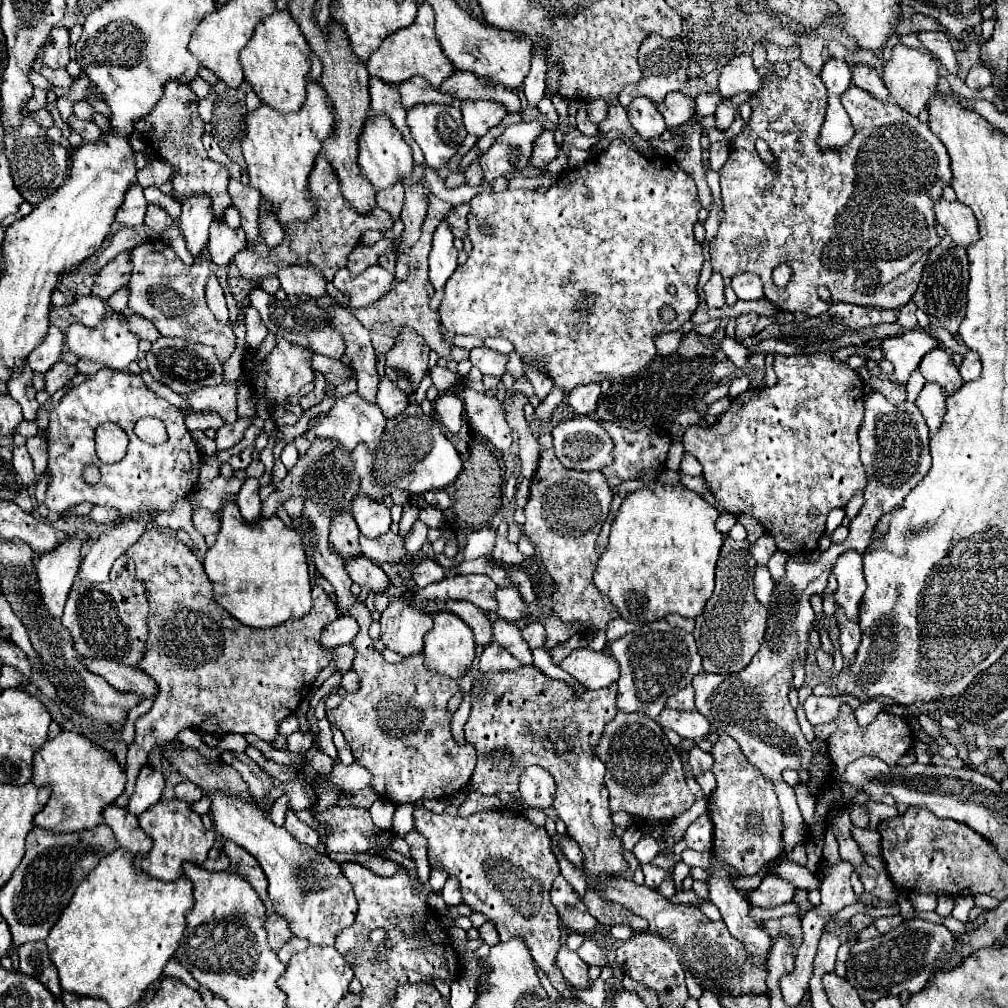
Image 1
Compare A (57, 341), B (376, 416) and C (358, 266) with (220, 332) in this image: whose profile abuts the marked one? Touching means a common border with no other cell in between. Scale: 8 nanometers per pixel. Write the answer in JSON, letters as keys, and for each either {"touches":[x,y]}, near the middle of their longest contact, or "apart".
{"A":"apart","B":"apart","C":"apart"}

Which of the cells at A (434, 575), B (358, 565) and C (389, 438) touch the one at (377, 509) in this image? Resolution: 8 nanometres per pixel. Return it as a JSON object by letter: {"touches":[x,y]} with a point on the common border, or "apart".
{"A":"apart","B":"apart","C":{"touches":[369,498]}}

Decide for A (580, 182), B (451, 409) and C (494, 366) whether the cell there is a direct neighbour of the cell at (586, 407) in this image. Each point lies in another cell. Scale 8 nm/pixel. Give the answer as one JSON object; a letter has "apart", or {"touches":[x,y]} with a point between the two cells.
{"A":{"touches":[583,384]},"B":"apart","C":"apart"}

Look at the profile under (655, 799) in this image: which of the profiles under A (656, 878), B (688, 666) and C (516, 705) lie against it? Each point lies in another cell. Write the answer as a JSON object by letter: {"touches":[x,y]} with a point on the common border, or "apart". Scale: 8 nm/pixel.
{"A":"apart","B":{"touches":[638,711]},"C":{"touches":[604,763]}}

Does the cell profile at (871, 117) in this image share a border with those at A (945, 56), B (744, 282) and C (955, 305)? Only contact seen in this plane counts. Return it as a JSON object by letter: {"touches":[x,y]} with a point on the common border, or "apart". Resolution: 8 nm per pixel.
{"A":"apart","B":{"touches":[754,274]},"C":{"touches":[923,268]}}

